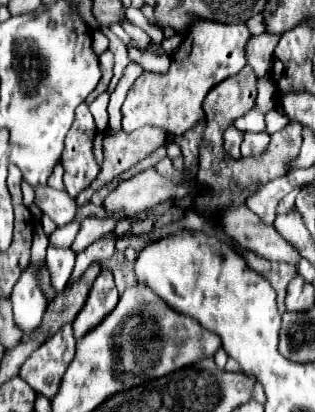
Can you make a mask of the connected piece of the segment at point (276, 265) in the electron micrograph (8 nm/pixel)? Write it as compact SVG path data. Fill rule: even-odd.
M243 252L241 256L247 260L247 264L249 264L255 272L263 274L263 276L271 282L271 286L273 286L275 292L277 292L279 312L283 314L283 312L285 312L285 304L283 304L283 300L285 300L285 288L287 288L289 280L297 274L297 268L291 266L291 264L281 264L281 262L263 260L263 258L259 258L257 254L253 254L253 252Z

